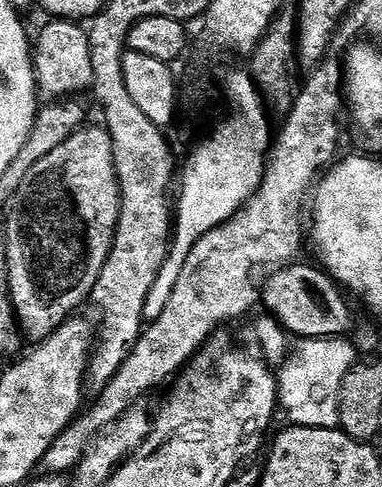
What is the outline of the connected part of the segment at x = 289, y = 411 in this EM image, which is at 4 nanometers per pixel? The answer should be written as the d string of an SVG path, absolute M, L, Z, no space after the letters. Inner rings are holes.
M306 338L300 340L282 362L277 373L280 408L291 425L336 428L339 423L341 381L359 359L348 338Z

